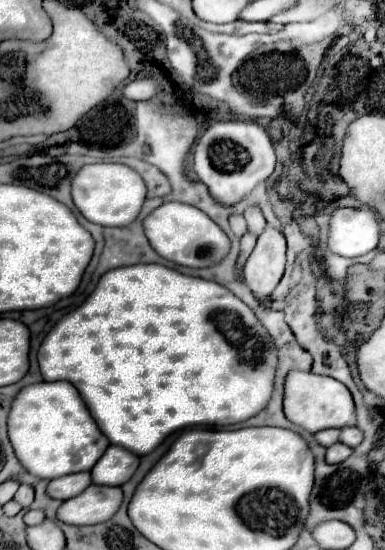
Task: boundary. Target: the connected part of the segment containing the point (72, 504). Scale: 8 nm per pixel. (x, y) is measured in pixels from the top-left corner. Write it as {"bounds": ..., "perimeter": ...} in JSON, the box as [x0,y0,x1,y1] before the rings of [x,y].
{"bounds":[58,485,122,525],"perimeter":[[[90,485],[80,495],[64,501],[58,509],[58,519],[68,525],[96,525],[112,519],[122,503],[120,487]]]}

